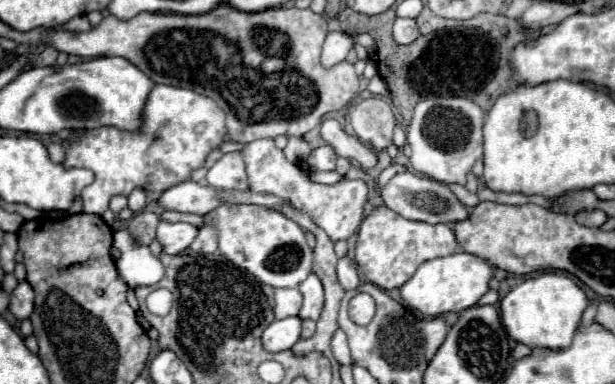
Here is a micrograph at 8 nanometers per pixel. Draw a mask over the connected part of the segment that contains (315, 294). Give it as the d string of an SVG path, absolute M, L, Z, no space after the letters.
M311 273L301 285L299 291L303 295L303 305L299 311L301 319L311 319L317 321L323 309L323 285L315 273Z

